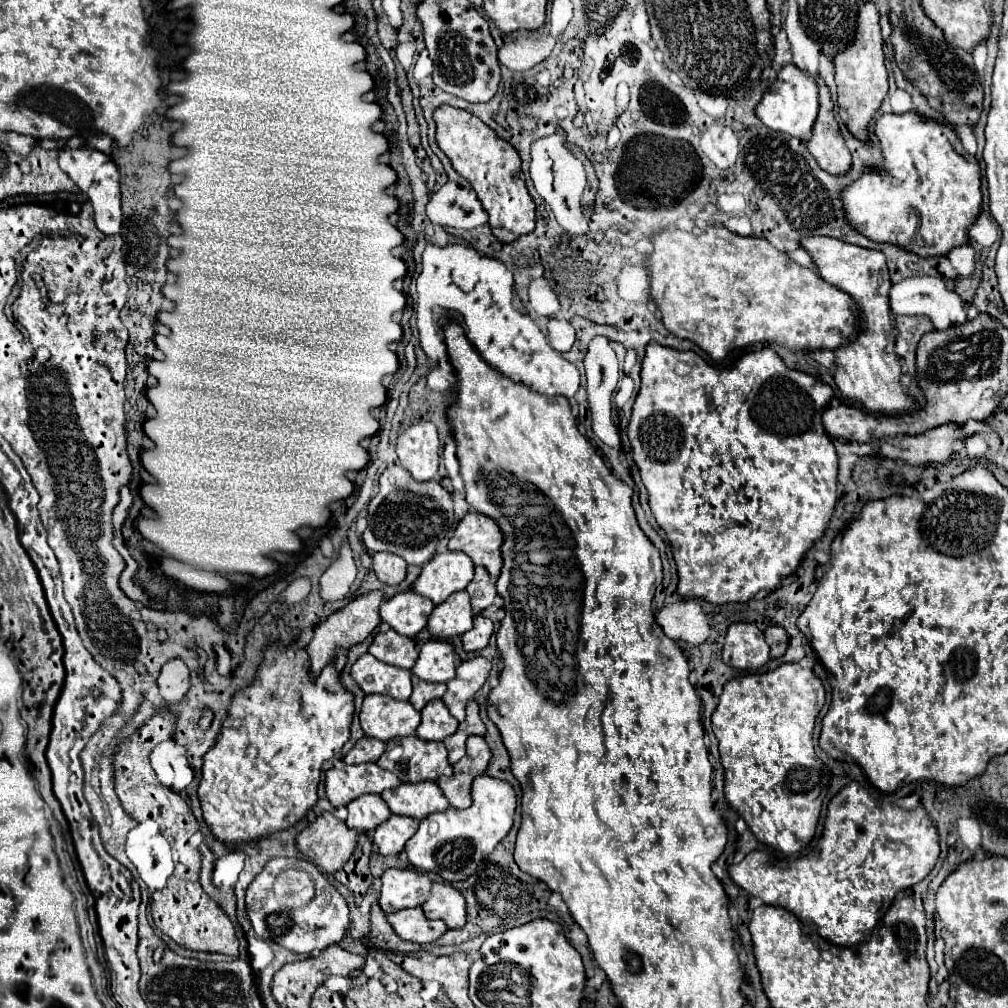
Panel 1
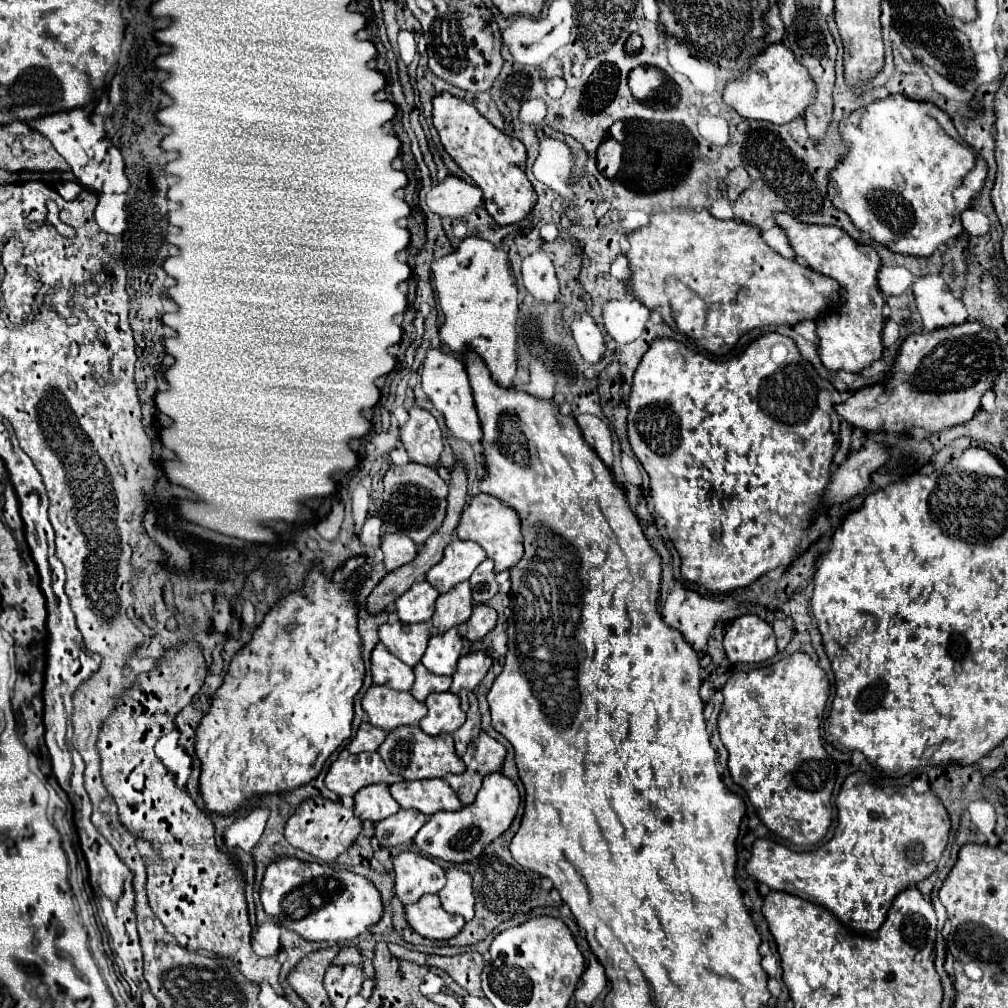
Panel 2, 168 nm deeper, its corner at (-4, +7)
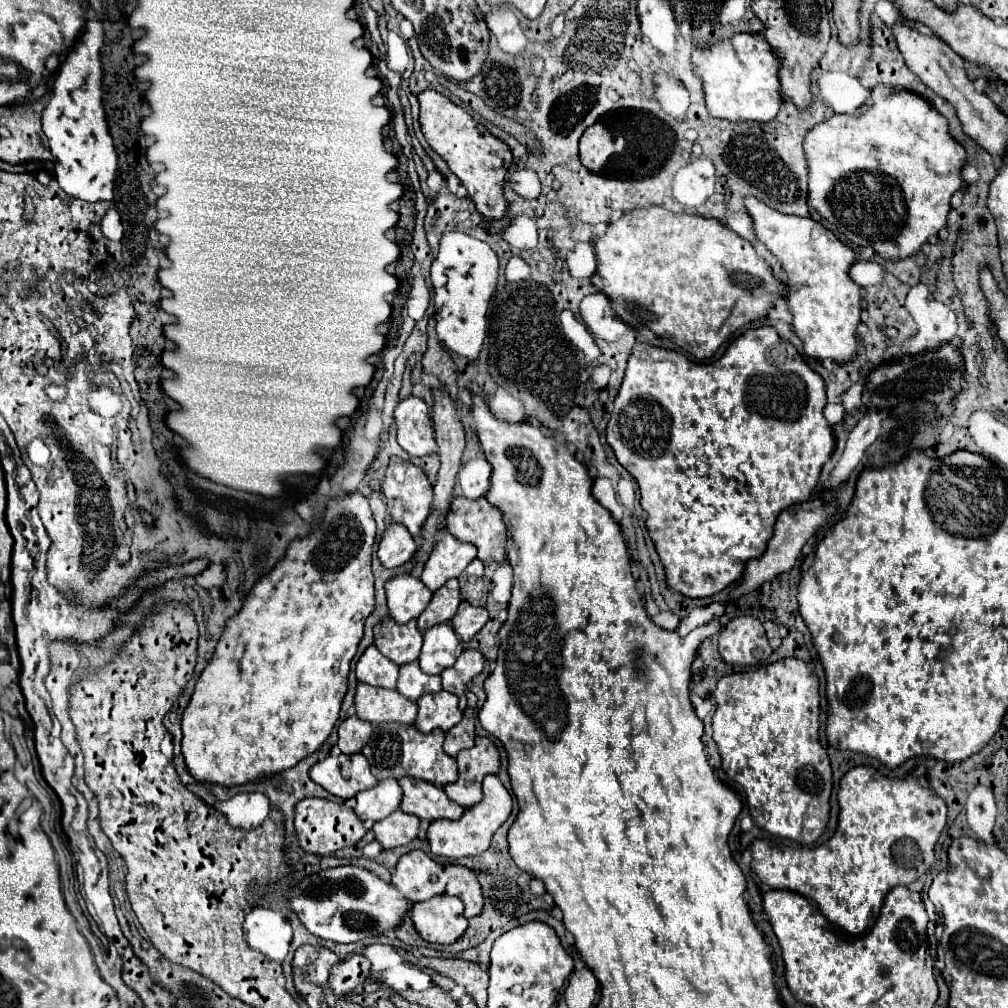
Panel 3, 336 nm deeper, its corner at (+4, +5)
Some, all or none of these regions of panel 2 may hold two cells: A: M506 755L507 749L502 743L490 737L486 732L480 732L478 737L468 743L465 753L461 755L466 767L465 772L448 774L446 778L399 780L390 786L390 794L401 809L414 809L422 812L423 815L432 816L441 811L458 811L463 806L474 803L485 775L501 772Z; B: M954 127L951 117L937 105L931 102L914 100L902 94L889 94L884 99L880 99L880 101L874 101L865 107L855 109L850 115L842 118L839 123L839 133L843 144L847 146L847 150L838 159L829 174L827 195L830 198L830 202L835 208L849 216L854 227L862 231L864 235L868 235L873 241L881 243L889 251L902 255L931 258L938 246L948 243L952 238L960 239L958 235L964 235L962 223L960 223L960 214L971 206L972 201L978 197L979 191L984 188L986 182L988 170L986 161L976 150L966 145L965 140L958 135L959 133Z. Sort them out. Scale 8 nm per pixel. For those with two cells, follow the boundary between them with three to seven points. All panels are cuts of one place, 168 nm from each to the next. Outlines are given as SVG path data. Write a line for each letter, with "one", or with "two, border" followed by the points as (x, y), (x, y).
A: two, border (445, 778), (454, 792), (463, 805)
B: one

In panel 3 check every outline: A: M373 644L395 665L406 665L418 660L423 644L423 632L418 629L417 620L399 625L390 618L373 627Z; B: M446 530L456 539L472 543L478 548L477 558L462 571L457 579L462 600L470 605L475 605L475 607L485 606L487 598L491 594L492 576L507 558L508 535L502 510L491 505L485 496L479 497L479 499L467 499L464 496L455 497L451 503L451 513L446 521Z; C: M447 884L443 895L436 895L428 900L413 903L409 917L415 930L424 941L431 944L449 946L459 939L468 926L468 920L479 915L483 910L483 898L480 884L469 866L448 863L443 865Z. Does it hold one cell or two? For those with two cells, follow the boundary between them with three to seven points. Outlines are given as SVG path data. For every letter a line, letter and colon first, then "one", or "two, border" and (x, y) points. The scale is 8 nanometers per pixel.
A: one
B: two, border (476, 558), (483, 566), (483, 575), (490, 580)
C: two, border (444, 894), (455, 896), (462, 903), (462, 915), (467, 920)

